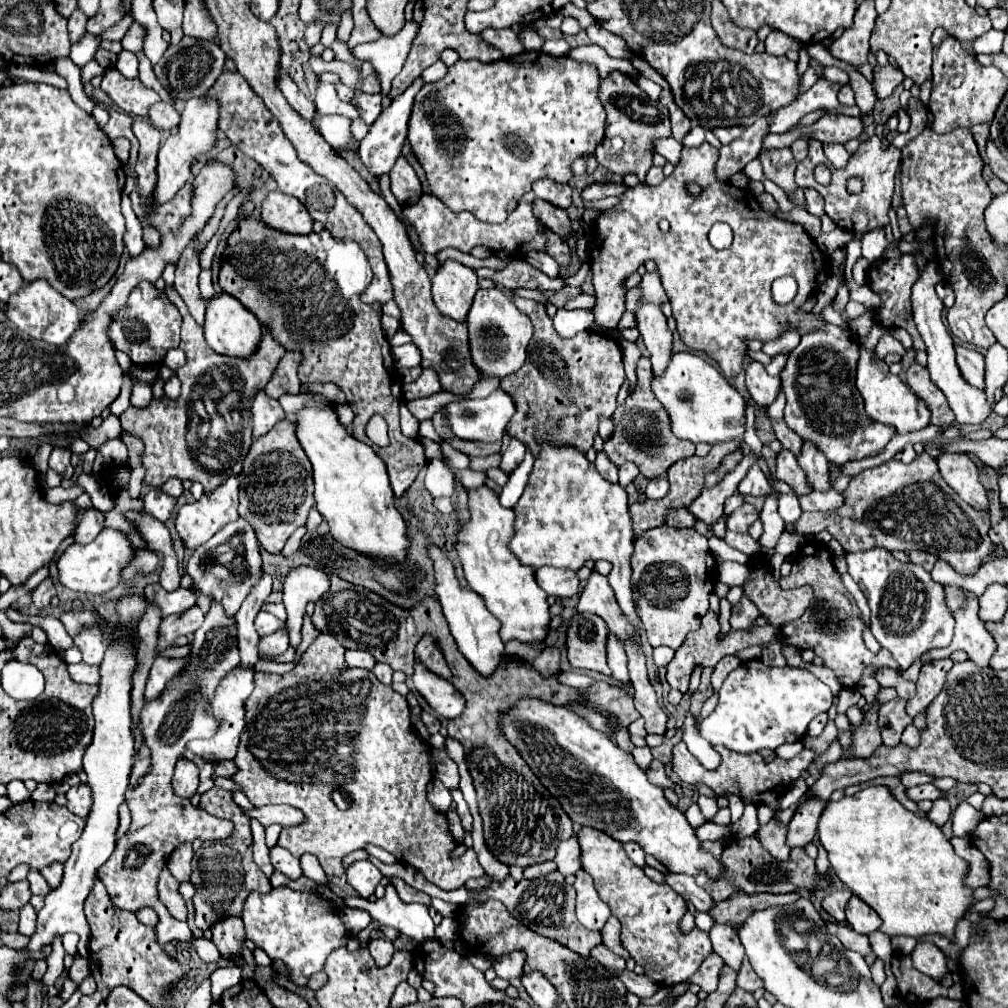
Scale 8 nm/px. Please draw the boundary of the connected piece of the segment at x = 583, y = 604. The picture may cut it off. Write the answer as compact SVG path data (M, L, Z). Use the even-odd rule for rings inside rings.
M598 572L590 574L590 578L586 580L586 588L580 594L578 610L598 614L606 622L610 632L614 632L622 642L632 632L632 626L626 622L618 608L614 592L608 584L608 576L602 576Z

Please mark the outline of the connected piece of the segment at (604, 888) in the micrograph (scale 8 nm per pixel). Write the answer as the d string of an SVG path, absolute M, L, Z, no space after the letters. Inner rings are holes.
M582 826L576 838L580 844L582 868L592 876L600 898L610 904L612 914L622 922L622 944L636 964L640 964L644 974L660 986L688 980L712 952L712 946L708 932L694 928L688 936L680 934L678 922L686 914L686 902L670 886L652 882L642 868L628 860L622 844L614 842L608 834Z

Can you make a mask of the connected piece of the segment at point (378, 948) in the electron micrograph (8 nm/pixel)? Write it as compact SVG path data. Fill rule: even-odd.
M376 938L376 940L368 942L368 950L378 966L388 966L392 960L392 954L394 954L394 944L390 940Z

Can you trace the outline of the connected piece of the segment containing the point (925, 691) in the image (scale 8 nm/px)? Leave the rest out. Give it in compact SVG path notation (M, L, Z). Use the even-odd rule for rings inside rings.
M944 658L944 660L934 660L922 666L918 682L916 682L916 696L912 700L908 700L906 712L914 718L922 712L926 712L926 708L930 706L930 702L938 696L938 692L942 690L944 682L946 682L946 674L952 668L952 660Z

